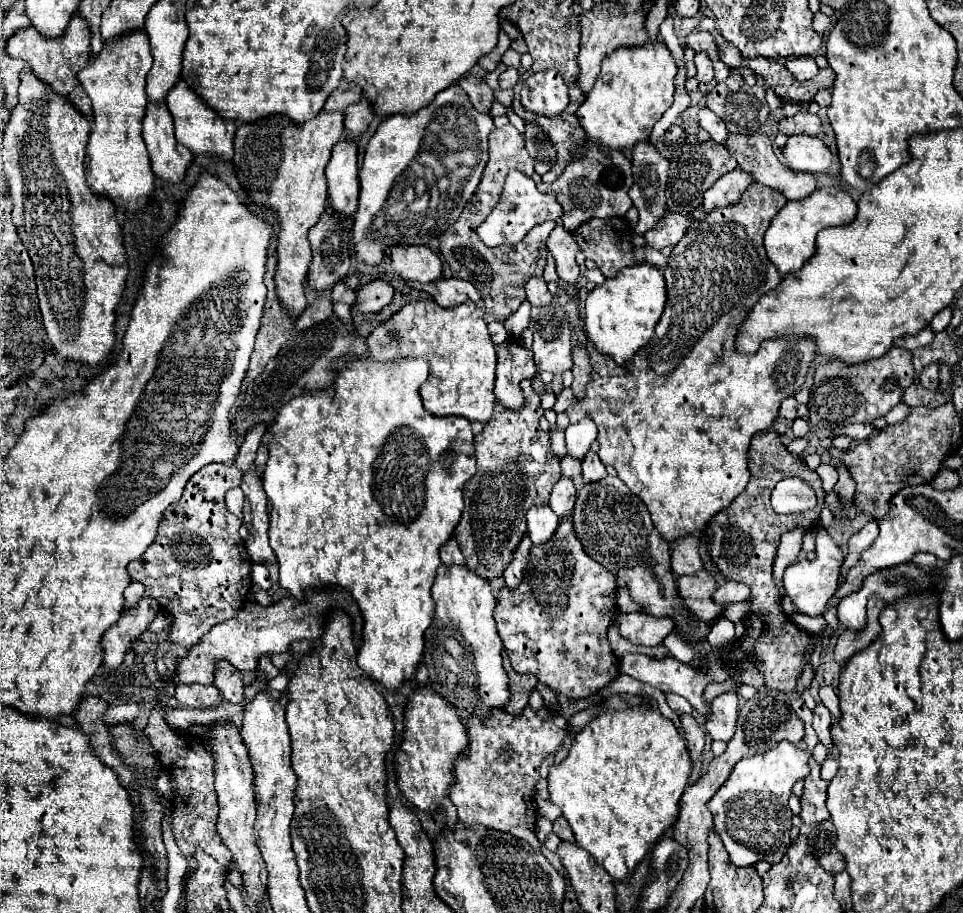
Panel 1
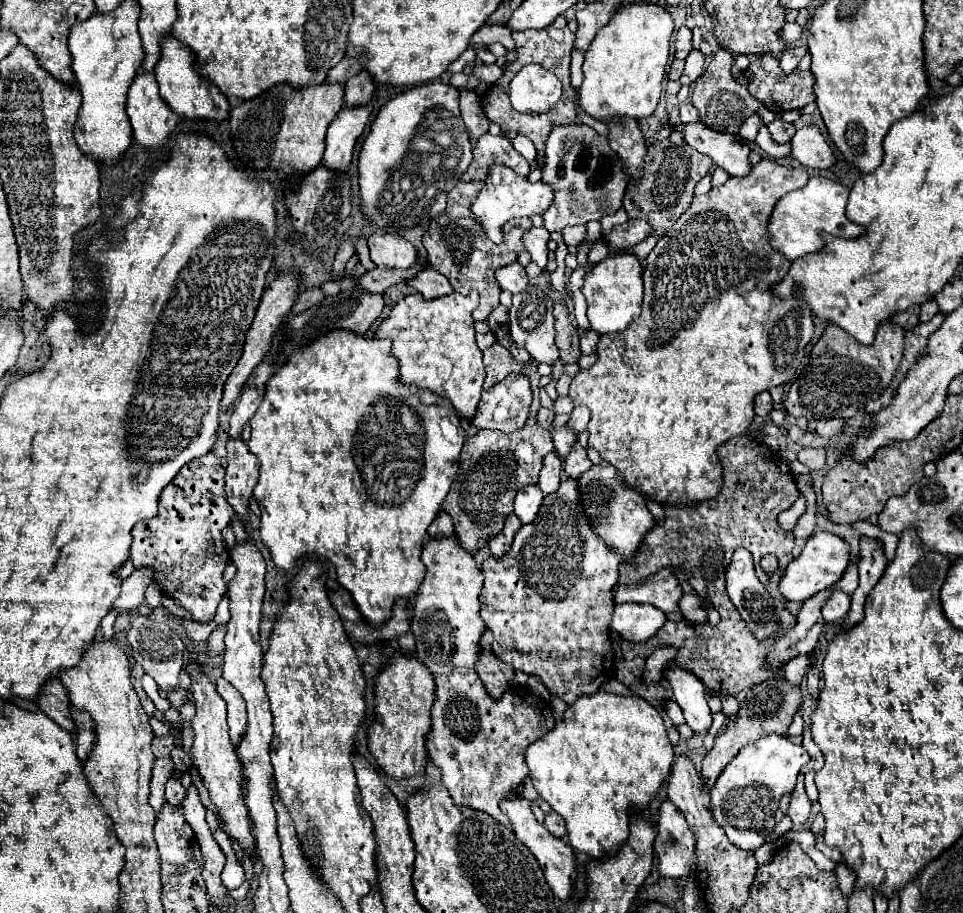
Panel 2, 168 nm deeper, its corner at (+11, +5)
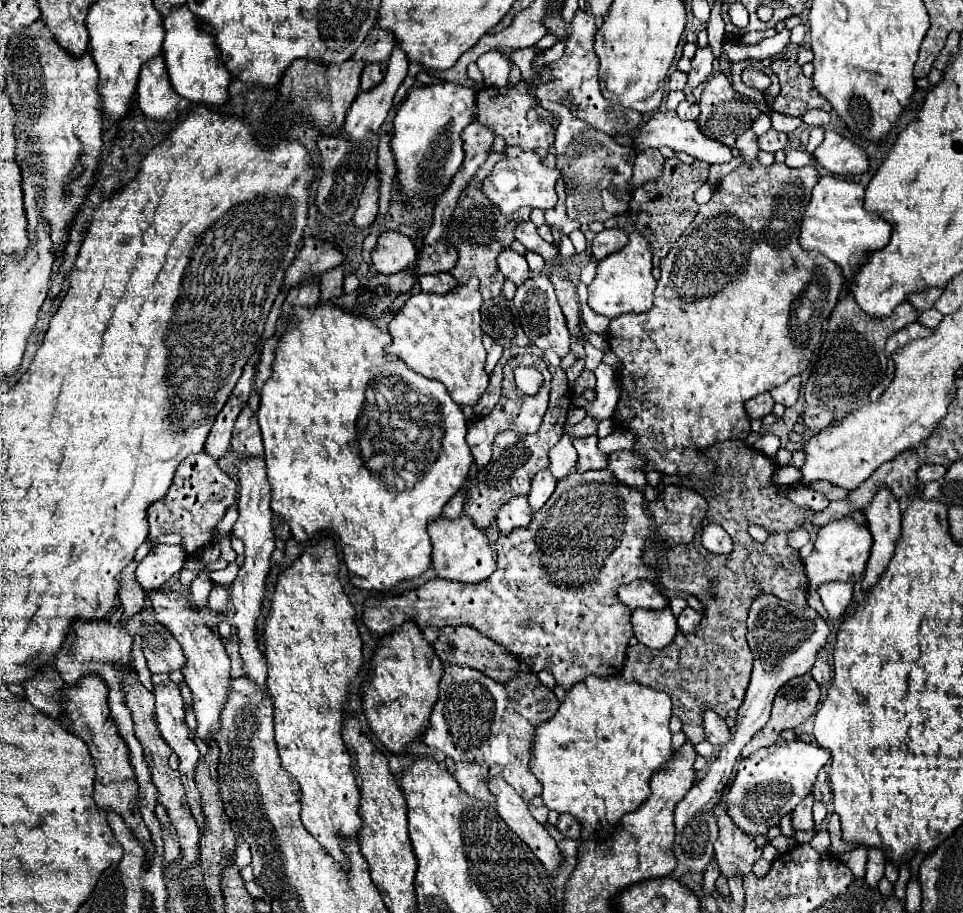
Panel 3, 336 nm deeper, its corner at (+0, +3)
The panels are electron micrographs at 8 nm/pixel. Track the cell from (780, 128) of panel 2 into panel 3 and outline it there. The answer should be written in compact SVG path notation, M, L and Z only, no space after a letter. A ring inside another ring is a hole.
M769 129L765 135L759 137L759 147L763 151L769 151L769 153L775 153L779 149L785 149L789 137L787 133L781 133L781 131L775 131L775 129Z

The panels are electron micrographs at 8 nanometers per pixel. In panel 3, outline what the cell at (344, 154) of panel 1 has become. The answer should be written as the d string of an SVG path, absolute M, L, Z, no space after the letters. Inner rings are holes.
M393 49L389 67L383 83L367 93L359 93L353 105L349 107L343 133L353 141L371 139L383 125L389 109L393 107L393 95L399 89L401 81L407 75L407 57L401 49Z

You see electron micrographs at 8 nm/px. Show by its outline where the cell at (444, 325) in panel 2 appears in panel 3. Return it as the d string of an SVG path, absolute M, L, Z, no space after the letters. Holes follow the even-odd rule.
M471 277L467 285L457 285L447 295L413 295L389 323L389 335L393 337L389 353L405 361L415 373L441 381L461 407L473 407L489 385L485 349L481 345L481 305L479 279Z

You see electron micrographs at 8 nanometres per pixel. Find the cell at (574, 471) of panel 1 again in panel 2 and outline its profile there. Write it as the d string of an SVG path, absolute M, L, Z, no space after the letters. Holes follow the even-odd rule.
M562 425L562 427L556 427L556 431L552 433L552 437L554 437L554 449L558 451L558 455L560 457L564 457L564 455L568 455L568 451L572 449L572 445L576 443L576 433L574 431L570 431L570 427L566 427L566 425Z

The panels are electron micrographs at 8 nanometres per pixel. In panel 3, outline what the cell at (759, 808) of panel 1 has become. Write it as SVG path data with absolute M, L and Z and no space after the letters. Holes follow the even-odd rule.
M779 739L769 747L761 747L753 755L741 759L737 775L725 795L725 809L733 823L749 837L767 835L785 813L791 813L803 797L811 793L813 781L823 765L829 763L829 753L813 743Z

